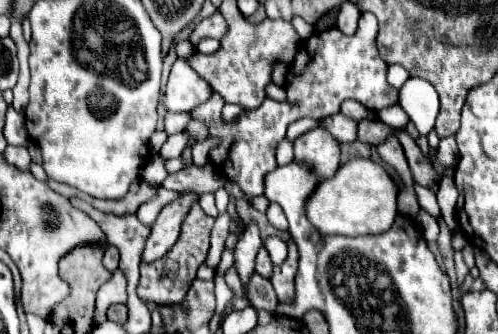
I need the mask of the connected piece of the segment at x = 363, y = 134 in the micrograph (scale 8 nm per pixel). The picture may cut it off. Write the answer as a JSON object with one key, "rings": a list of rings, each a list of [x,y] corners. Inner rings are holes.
{"rings":[[[369,118],[369,122],[367,122],[367,120],[361,120],[361,122],[359,122],[357,140],[359,140],[359,142],[369,142],[371,146],[377,146],[381,140],[385,140],[385,136],[389,136],[389,134],[393,134],[393,132],[395,132],[395,128],[383,124],[381,120]]]}

